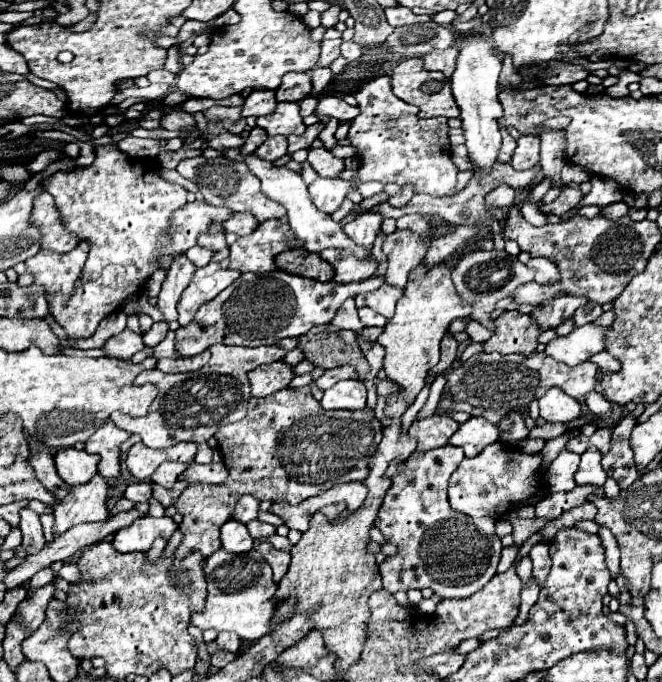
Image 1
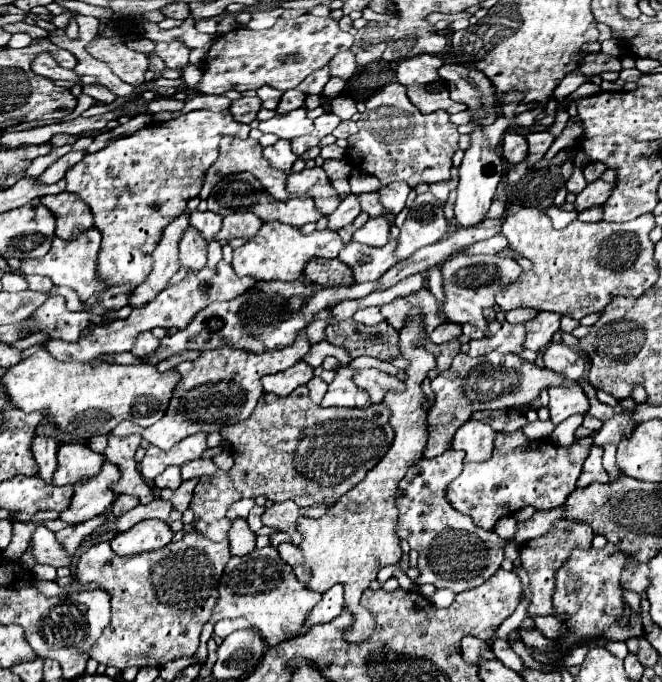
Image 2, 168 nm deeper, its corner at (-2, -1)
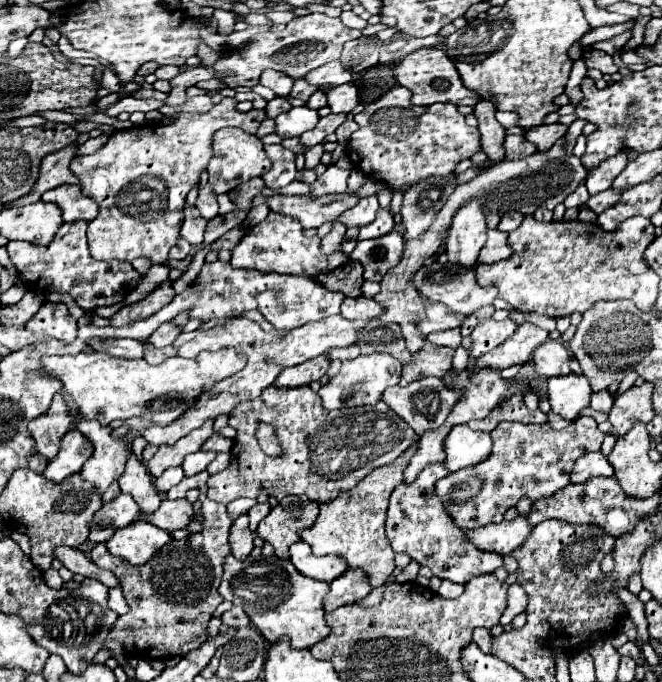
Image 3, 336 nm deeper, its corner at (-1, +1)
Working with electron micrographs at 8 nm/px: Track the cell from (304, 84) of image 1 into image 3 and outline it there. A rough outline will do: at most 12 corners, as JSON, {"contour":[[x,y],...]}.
{"contour":[[274,98],[266,106],[266,114],[276,118],[292,106],[286,98]]}

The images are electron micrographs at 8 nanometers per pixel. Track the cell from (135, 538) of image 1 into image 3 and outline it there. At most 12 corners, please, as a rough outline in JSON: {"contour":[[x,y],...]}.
{"contour":[[138,520],[106,546],[132,566],[144,564],[172,538]]}

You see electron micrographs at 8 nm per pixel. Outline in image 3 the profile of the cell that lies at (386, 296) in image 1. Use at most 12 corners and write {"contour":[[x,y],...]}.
{"contour":[[440,302],[426,304],[426,318],[416,322],[422,336],[460,326],[456,314]]}

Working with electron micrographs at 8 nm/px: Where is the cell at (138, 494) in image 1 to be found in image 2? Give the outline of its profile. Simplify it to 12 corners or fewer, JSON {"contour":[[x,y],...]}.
{"contour":[[117,496],[113,502],[113,516],[121,516],[139,504],[139,498]]}

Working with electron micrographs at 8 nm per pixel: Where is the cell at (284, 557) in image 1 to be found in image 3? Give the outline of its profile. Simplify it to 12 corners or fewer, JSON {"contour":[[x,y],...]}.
{"contour":[[306,542],[290,546],[290,562],[308,578],[332,582],[346,568],[338,556],[314,556]]}

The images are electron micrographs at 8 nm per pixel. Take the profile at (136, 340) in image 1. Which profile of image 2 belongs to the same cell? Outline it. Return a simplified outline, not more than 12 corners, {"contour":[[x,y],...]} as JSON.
{"contour":[[143,332],[131,352],[151,356],[159,346],[151,332]]}

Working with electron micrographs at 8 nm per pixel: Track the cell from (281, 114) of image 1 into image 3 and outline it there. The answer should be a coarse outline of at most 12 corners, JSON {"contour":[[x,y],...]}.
{"contour":[[308,106],[276,116],[280,138],[300,136],[318,124],[320,116]]}

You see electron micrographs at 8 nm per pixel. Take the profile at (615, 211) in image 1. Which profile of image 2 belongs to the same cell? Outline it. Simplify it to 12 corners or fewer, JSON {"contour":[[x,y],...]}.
{"contour":[[601,206],[579,212],[579,220],[597,222],[603,218]]}

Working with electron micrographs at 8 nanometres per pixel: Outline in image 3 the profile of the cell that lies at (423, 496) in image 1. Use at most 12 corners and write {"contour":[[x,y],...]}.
{"contour":[[428,464],[390,496],[386,534],[434,576],[456,584],[502,566],[458,528]]}

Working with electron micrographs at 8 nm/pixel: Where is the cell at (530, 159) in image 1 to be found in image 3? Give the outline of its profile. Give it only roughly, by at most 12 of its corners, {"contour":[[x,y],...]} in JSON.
{"contour":[[568,126],[530,128],[524,136],[538,148],[546,152],[556,140],[566,134]]}

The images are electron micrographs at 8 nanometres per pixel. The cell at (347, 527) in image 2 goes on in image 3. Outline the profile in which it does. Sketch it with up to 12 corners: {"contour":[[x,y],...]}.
{"contour":[[412,444],[298,532],[370,586],[396,568],[384,526]]}

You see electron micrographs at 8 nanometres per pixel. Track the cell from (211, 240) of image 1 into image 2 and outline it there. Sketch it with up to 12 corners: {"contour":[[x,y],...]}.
{"contour":[[209,210],[191,212],[191,226],[211,242],[223,216]]}

